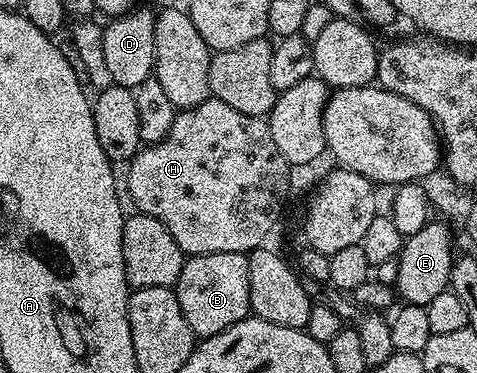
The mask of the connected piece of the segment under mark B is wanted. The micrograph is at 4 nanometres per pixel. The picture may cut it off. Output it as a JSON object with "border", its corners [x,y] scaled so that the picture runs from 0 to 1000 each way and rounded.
{"border":[[[440,678],[388,692],[365,777],[382,850],[390,850],[390,871],[398,871],[409,898],[438,909],[442,898],[465,893],[482,882],[482,871],[522,853],[528,831],[518,681]]]}

